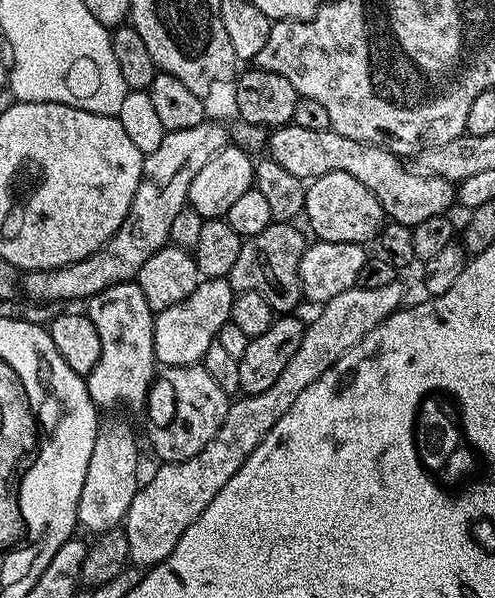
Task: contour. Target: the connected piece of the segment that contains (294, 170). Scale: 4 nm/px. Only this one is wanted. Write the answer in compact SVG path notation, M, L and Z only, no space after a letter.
M292 122L283 124L269 133L268 156L280 162L284 170L307 182L333 172L352 174L356 182L364 182L364 186L368 186L370 193L380 202L383 213L396 224L413 226L424 222L424 218L449 213L450 203L453 205L456 200L456 188L451 181L439 176L421 176L409 167L402 168L403 161L388 149L348 138L333 130L304 130L304 126L296 126Z

